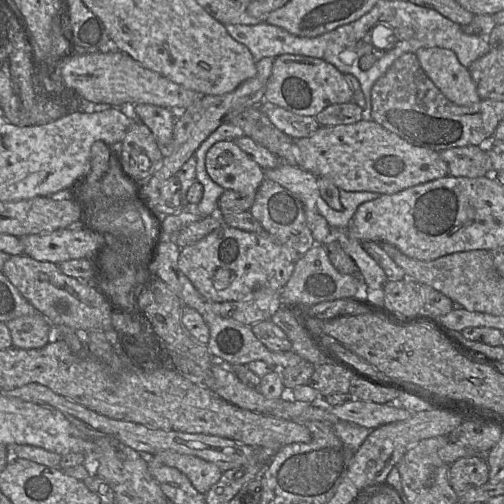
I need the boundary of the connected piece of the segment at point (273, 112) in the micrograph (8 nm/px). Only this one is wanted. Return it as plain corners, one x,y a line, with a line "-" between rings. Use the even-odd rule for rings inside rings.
263,101
260,109
274,127
292,139
308,137
320,127
314,116
298,115
269,102

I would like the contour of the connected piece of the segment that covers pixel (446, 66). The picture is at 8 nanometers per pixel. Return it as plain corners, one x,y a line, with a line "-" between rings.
423,47
418,49
415,54
427,76
451,102
460,106
471,106
481,101
469,69
460,63
452,50

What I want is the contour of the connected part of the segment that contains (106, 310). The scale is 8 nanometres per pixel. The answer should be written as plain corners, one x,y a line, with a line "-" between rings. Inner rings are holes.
25,254
11,255
2,273
52,325
65,325
77,332
113,329
112,311
91,282
63,274
57,264
37,261

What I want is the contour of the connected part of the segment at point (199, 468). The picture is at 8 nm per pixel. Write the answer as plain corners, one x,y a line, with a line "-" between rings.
163,450
153,456
147,456
147,460
178,469
189,478
194,488
203,494
219,481
223,473
212,462
173,450

